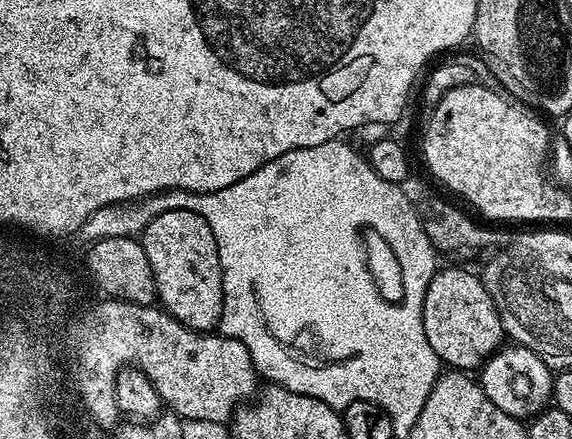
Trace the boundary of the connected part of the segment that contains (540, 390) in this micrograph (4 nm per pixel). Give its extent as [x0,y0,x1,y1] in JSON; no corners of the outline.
[478,345,553,421]

